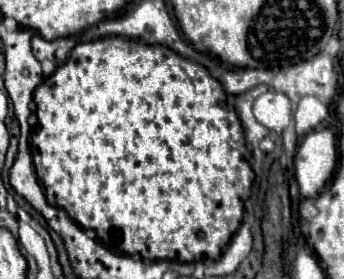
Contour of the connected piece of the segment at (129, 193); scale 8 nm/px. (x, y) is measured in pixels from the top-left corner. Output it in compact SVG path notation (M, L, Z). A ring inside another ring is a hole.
M105 36L89 42L81 42L71 50L69 60L59 66L33 94L37 104L35 116L37 124L31 134L31 154L37 176L45 188L45 198L51 206L63 208L69 218L73 218L81 228L95 230L103 246L119 254L139 254L145 260L173 260L173 262L199 262L207 258L219 258L221 250L229 244L231 236L241 224L243 204L249 198L253 170L249 163L248 150L245 144L245 132L219 80L215 80L209 70L197 62L191 62L167 46L143 44L125 36ZM197 232L203 232L203 238L197 238Z

